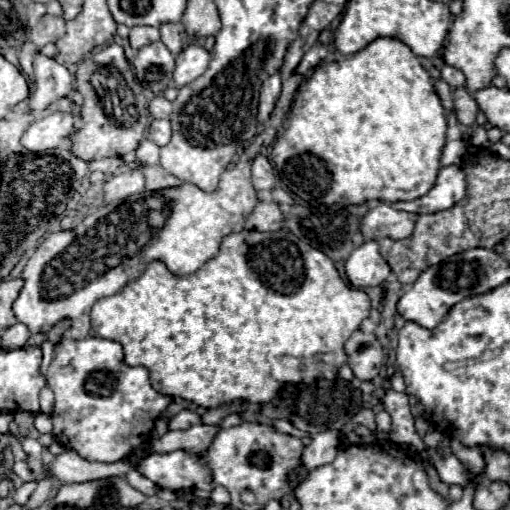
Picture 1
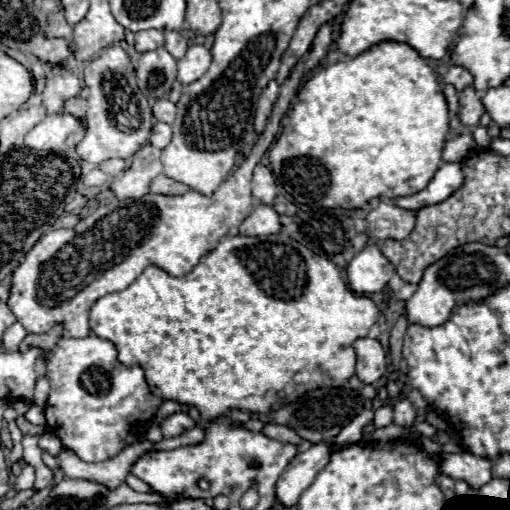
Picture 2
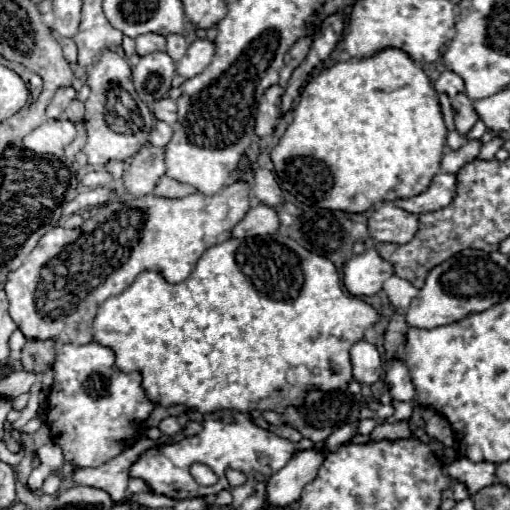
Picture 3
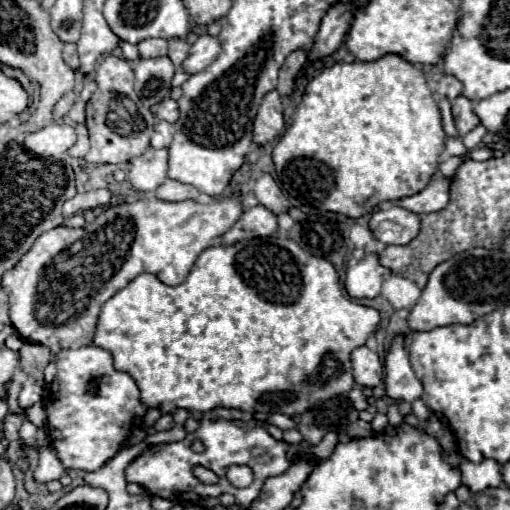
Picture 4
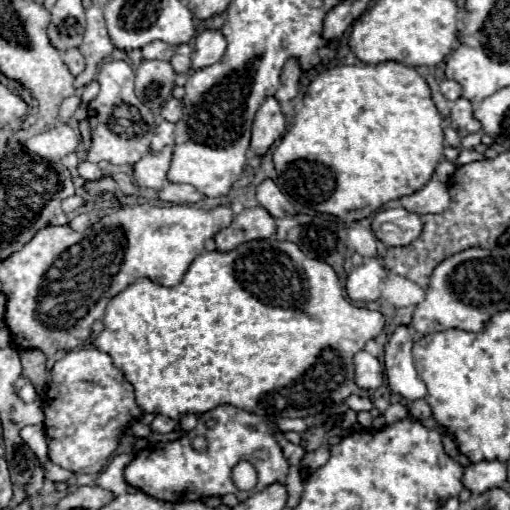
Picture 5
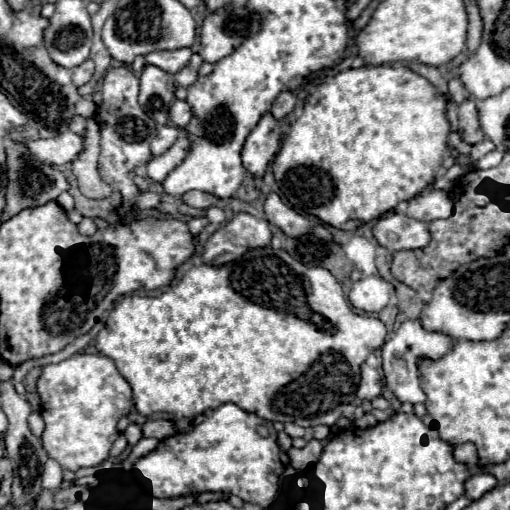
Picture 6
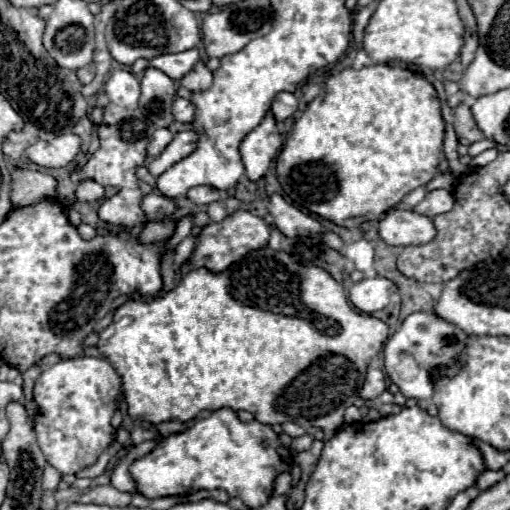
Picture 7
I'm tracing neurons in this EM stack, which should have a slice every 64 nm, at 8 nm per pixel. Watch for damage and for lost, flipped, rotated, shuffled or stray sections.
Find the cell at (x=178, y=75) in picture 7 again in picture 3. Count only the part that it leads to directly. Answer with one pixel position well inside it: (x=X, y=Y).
(x=148, y=44)

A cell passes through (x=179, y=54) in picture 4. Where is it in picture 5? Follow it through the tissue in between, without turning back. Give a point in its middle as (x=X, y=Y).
(x=182, y=62)

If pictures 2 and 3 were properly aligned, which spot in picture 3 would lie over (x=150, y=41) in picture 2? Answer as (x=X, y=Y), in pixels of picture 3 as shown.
(x=147, y=41)

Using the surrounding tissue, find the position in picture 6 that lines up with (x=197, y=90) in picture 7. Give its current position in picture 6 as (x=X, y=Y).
(x=197, y=91)

